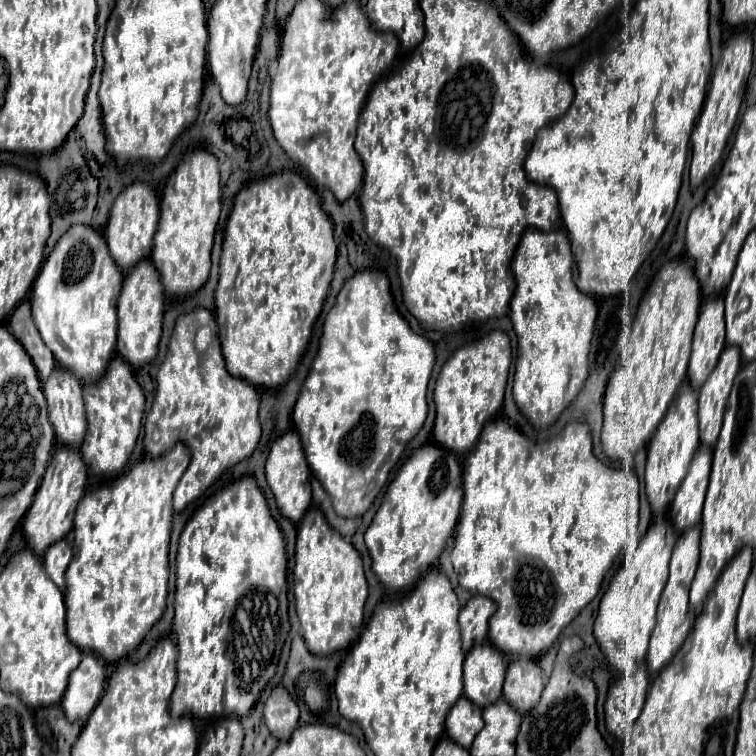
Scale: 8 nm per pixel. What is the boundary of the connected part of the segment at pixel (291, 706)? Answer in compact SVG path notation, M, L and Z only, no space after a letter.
M283 686L273 688L271 698L265 702L265 724L277 742L289 740L299 726L299 706Z

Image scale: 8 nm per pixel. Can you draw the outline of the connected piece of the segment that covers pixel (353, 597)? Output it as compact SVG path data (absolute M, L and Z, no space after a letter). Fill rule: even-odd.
M311 508L297 526L295 546L295 608L311 654L329 656L353 646L363 630L367 580L359 552L333 530L323 512Z

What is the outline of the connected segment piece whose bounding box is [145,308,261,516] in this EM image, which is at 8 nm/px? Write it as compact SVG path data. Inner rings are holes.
M197 308L189 314L181 315L175 324L167 356L157 374L157 392L151 406L151 412L145 422L145 452L151 458L159 458L171 450L177 442L183 442L189 448L191 462L185 470L175 494L173 494L173 514L181 514L187 504L197 500L227 468L249 458L259 444L261 426L259 426L259 392L243 378L233 378L225 368L225 358L221 354L221 344L217 338L215 316L205 308Z

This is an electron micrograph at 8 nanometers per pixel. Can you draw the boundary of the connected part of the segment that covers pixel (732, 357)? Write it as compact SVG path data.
M727 346L717 362L717 368L711 372L707 382L699 392L699 432L703 446L715 446L719 430L723 424L725 404L733 386L733 380L739 372L741 356L735 346Z

